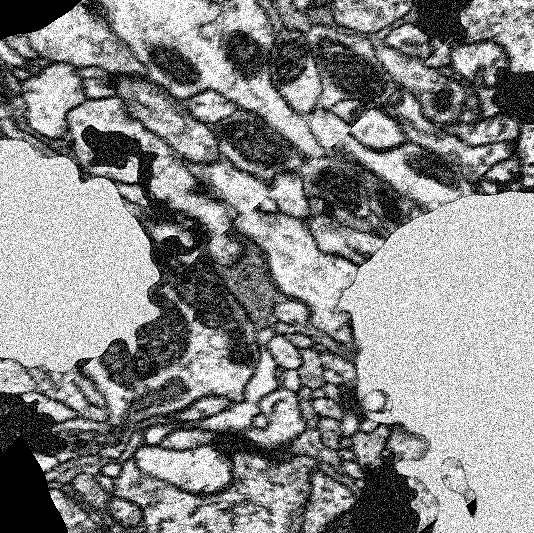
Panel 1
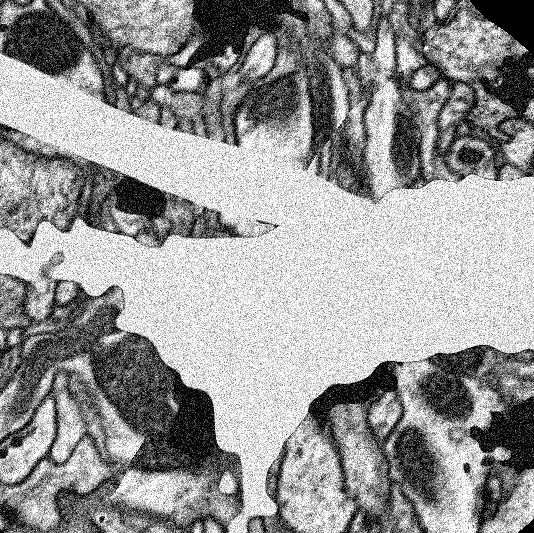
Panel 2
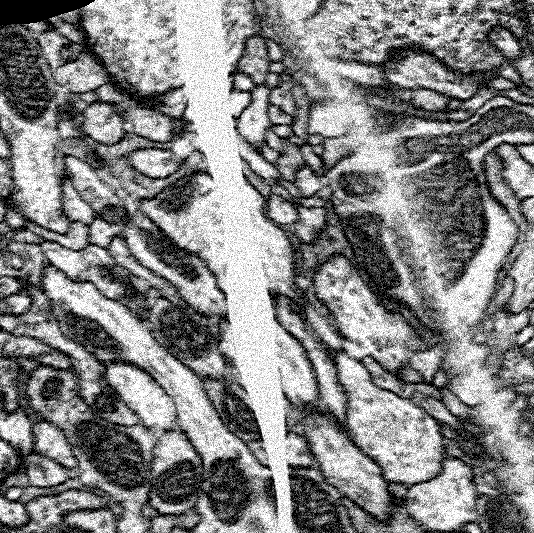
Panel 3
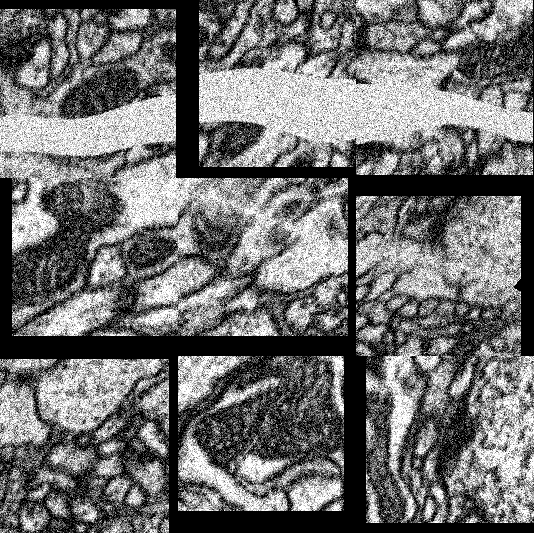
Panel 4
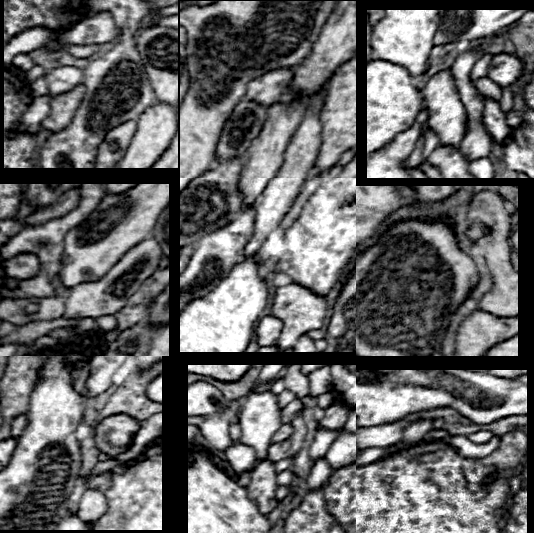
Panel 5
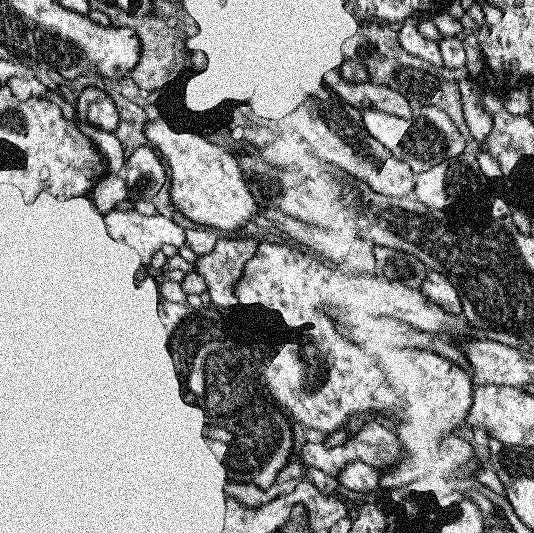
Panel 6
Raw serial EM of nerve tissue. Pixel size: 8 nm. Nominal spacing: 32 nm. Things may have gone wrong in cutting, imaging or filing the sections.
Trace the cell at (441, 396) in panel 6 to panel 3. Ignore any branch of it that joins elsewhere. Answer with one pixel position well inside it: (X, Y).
(407, 439)

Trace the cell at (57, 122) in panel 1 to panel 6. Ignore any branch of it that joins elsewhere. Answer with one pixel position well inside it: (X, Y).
(512, 418)

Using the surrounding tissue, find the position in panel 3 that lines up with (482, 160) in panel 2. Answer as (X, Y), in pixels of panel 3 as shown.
(47, 402)

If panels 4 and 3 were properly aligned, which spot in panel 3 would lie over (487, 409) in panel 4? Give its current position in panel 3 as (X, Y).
(390, 42)

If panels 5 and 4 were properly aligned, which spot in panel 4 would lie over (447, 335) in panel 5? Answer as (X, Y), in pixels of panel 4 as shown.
(315, 458)

